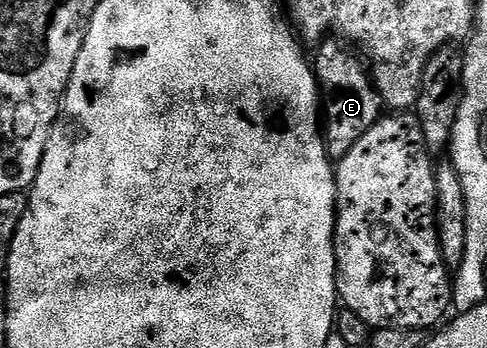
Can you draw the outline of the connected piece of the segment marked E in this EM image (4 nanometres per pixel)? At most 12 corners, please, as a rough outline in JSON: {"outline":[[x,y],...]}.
{"outline":[[343,40],[314,56],[322,136],[339,159],[380,120],[365,62]]}

